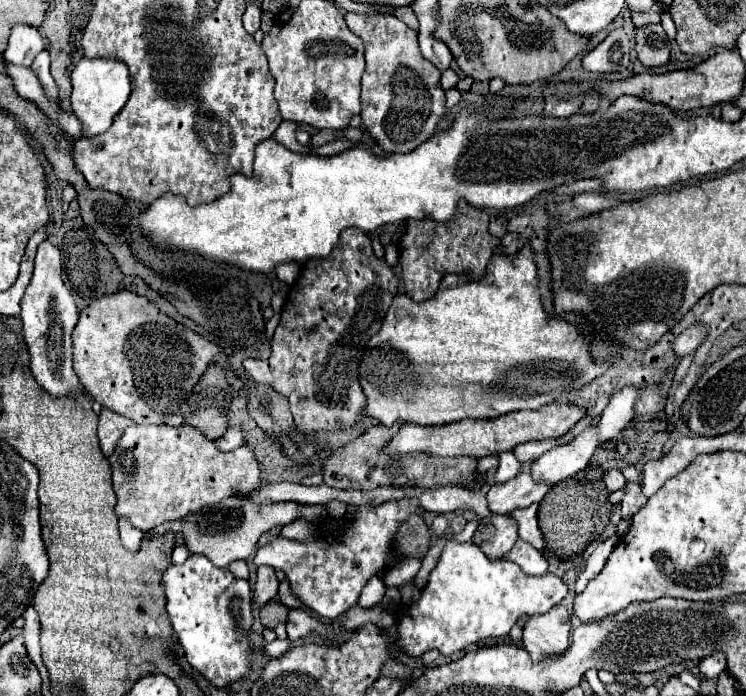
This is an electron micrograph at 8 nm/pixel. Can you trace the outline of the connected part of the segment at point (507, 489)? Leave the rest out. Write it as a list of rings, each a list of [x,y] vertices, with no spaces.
[[[522,470],[512,480],[492,486],[488,492],[488,504],[496,514],[508,514],[516,508],[528,508],[532,502],[540,502],[554,484],[538,484],[532,480],[530,470]]]

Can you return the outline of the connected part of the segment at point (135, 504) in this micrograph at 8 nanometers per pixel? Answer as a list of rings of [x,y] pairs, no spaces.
[[[128,426],[118,440],[112,456],[112,480],[114,480],[114,492],[118,498],[116,514],[118,518],[126,518],[134,528],[148,532],[156,526],[162,526],[164,522],[184,520],[190,514],[198,514],[206,510],[210,504],[222,502],[226,498],[234,496],[248,496],[250,492],[258,490],[262,486],[262,470],[256,462],[254,450],[250,446],[240,446],[232,452],[222,452],[216,442],[208,440],[198,432],[194,426]]]

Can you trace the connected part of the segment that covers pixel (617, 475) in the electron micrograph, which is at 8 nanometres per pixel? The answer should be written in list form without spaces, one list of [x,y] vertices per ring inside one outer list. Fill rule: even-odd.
[[[608,470],[606,476],[604,476],[604,484],[606,484],[608,492],[616,492],[616,490],[624,488],[626,478],[624,478],[624,474],[620,470]]]

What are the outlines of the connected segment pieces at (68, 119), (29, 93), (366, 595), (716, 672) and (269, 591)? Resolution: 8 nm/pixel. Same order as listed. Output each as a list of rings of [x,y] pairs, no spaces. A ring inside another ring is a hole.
[[[62,114],[62,116],[60,116],[60,120],[62,120],[62,126],[64,126],[64,130],[66,130],[70,136],[74,136],[74,138],[80,138],[80,132],[82,132],[82,128],[78,126],[80,122],[76,120],[76,116],[74,116],[74,114]]]
[[[6,64],[6,72],[8,72],[8,76],[10,76],[10,80],[12,80],[18,96],[22,96],[26,100],[32,100],[38,108],[48,108],[44,90],[42,90],[36,74],[30,68]]]
[[[372,576],[370,580],[368,580],[368,584],[364,586],[364,590],[362,590],[362,594],[360,594],[360,606],[362,608],[372,608],[374,604],[378,604],[380,600],[382,600],[382,596],[384,596],[384,582],[378,578],[378,576]]]
[[[716,652],[714,656],[704,658],[704,660],[700,662],[698,670],[700,670],[700,674],[702,674],[704,678],[718,678],[718,676],[726,670],[726,658],[722,656],[722,652]]]
[[[260,566],[256,570],[256,584],[254,584],[254,602],[264,606],[278,594],[278,578],[276,570],[270,566]]]

